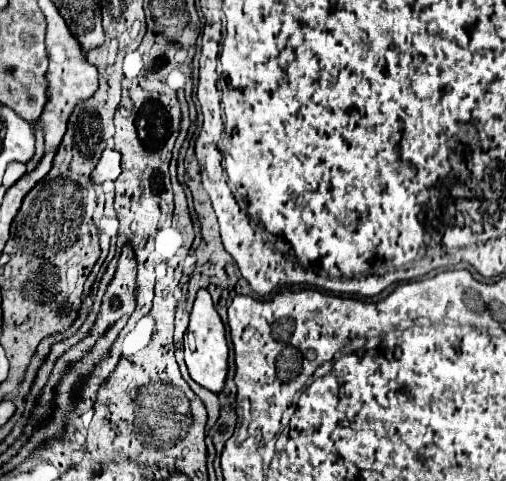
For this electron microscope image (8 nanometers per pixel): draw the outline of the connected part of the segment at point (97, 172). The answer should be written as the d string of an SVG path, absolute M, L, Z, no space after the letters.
M104 150L100 162L96 164L94 172L92 172L92 180L94 182L106 182L106 180L116 180L120 176L122 168L120 168L120 154L116 150Z

